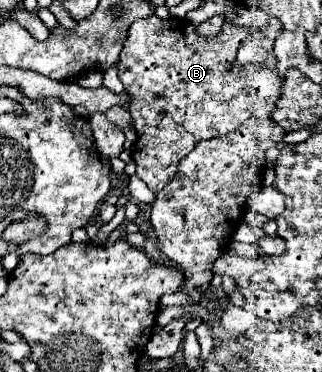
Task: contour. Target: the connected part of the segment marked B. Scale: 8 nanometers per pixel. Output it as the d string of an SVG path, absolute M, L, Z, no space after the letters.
M158 17L138 19L138 21L134 21L134 23L130 25L130 29L128 29L128 39L126 39L126 43L124 43L122 51L120 51L118 77L120 77L120 81L124 83L128 95L132 97L128 109L130 109L132 121L134 121L134 129L136 129L136 133L138 133L138 139L136 139L136 143L134 143L134 147L132 147L132 159L134 159L136 165L138 165L136 173L140 175L140 179L142 179L154 193L162 191L162 187L170 181L170 177L174 177L176 167L178 167L178 161L180 161L182 157L186 157L186 155L196 147L198 141L202 141L202 139L210 139L210 137L226 135L226 133L238 129L238 127L240 127L244 121L248 121L250 117L256 117L256 119L268 119L270 113L272 113L272 109L276 107L276 99L280 97L282 77L278 77L278 73L274 73L274 69L256 67L256 65L238 65L238 67L236 67L236 63L234 63L234 57L236 57L236 51L238 51L238 47L240 47L240 41L246 39L250 33L258 31L256 27L236 27L236 25L232 25L232 23L224 23L224 25L222 25L222 31L220 31L216 37L210 37L210 39L200 37L194 29L196 29L196 27L190 25L190 23L184 21L184 19L174 19L174 21L172 21L172 19L162 21L162 19L158 19Z

